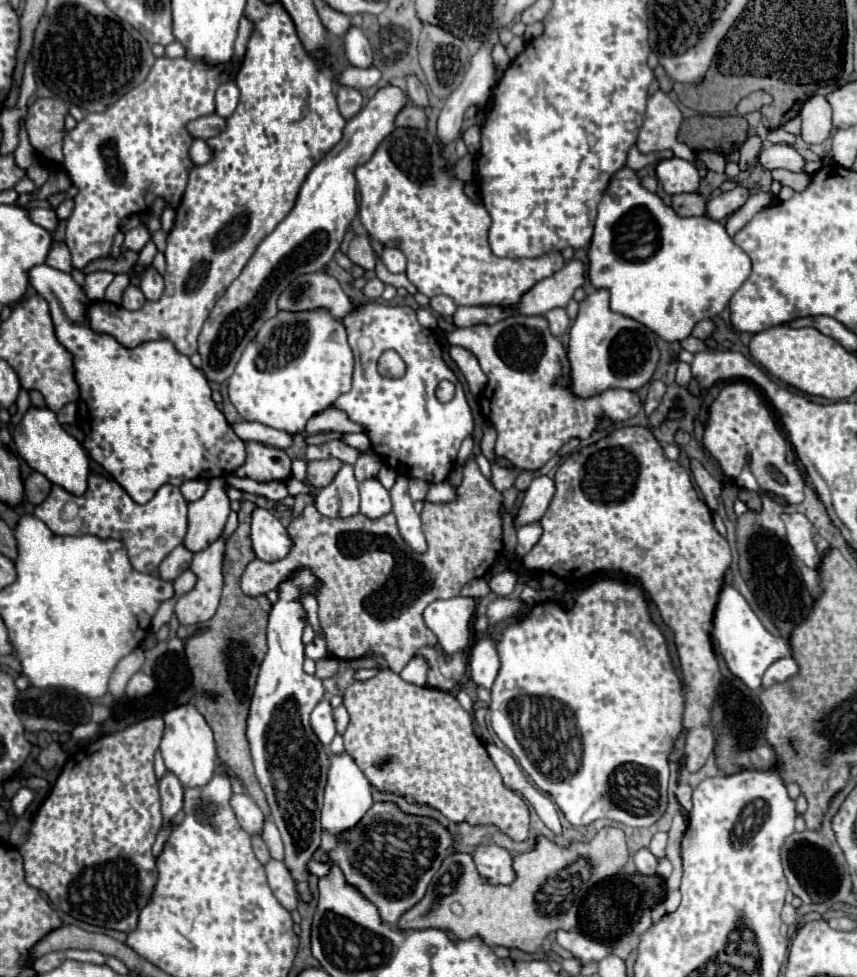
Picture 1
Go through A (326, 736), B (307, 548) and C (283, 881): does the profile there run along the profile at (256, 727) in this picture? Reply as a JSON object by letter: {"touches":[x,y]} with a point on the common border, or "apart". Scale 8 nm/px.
{"A":{"touches":[313,729]},"B":{"touches":[311,571]},"C":{"touches":[293,878]}}

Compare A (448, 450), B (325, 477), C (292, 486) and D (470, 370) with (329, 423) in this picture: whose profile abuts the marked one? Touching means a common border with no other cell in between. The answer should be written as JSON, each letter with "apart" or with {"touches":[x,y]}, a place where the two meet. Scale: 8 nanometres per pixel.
{"A":{"touches":[348,417]},"B":"apart","C":"apart","D":"apart"}

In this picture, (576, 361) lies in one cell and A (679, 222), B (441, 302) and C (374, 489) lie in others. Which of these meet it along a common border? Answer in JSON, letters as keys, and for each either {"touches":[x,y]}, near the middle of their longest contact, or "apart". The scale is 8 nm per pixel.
{"A":{"touches":[625,315]},"B":"apart","C":"apart"}

